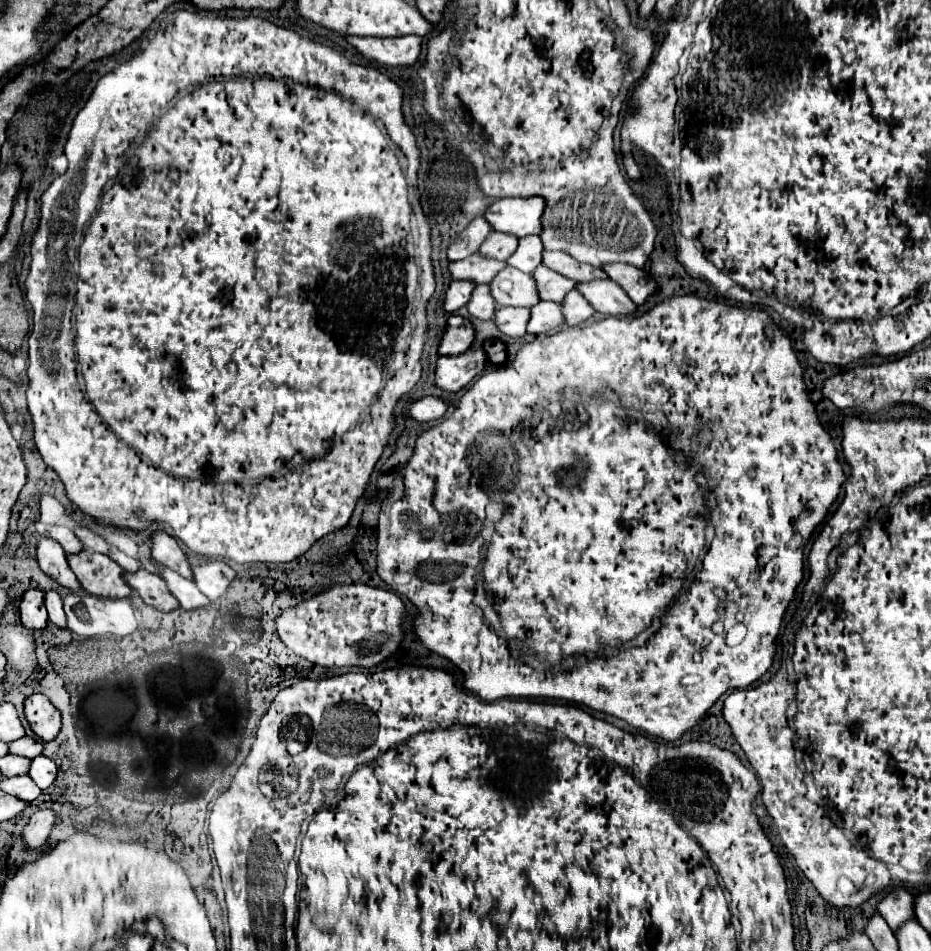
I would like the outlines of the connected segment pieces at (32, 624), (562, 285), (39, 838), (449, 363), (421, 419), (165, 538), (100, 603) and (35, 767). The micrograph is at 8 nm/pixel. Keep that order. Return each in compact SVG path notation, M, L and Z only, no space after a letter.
M40 589L24 591L18 611L20 611L20 621L26 629L44 629L44 625L48 623L48 613L44 609Z
M544 265L534 269L532 279L536 281L540 301L560 303L560 297L564 297L564 293L568 293L568 289L576 287L576 281L568 281L566 277L560 277L558 273L552 273L552 269L548 269Z
M44 809L44 811L34 813L34 815L30 817L28 825L26 825L24 831L22 831L22 839L24 839L26 847L28 847L28 849L42 847L44 841L46 841L46 837L48 837L48 833L50 833L52 827L54 827L54 821L56 821L56 815L54 815L54 811L50 811L50 809Z
M480 349L466 351L454 357L438 357L434 369L434 385L442 391L460 391L472 383L486 367L484 353Z
M422 397L414 401L408 407L408 417L414 419L416 423L428 423L428 421L438 421L446 413L446 403L438 397Z
M154 531L150 535L152 539L152 557L156 561L160 561L162 565L170 567L172 571L180 573L186 579L192 579L192 571L190 571L190 563L186 561L182 549L178 547L176 539L172 535L168 535L166 531Z
M70 593L62 597L64 611L66 611L66 625L70 631L83 638L97 637L103 631L96 631L98 623L104 627L104 635L116 635L116 637L126 637L138 629L138 621L134 615L134 607L130 605L128 599L104 599L96 595L84 595L84 593Z
M44 755L34 757L32 763L30 763L30 771L28 771L30 779L32 779L40 789L48 789L48 787L54 783L56 773L58 773L56 763L54 763L52 759L44 757Z

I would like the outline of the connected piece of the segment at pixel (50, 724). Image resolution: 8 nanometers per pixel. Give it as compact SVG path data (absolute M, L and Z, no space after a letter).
M38 693L26 697L24 715L26 721L30 723L32 733L40 741L52 741L62 727L62 717L60 713L56 713L56 707L52 707L52 703Z

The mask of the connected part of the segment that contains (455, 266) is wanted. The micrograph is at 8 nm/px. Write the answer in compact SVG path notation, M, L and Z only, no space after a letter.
M474 253L462 261L450 263L448 271L452 281L472 281L476 285L482 285L492 281L492 277L504 267L506 267L504 261L488 261L486 257L480 257L478 253Z

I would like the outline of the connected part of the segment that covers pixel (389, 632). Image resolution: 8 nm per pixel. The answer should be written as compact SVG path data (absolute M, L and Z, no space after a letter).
M362 583L354 585L334 585L318 595L282 611L276 617L276 633L280 641L298 657L308 659L310 663L318 663L322 667L364 667L372 669L382 663L386 657L396 653L396 647L402 643L402 625L404 625L406 609L402 599L386 589L368 587Z

